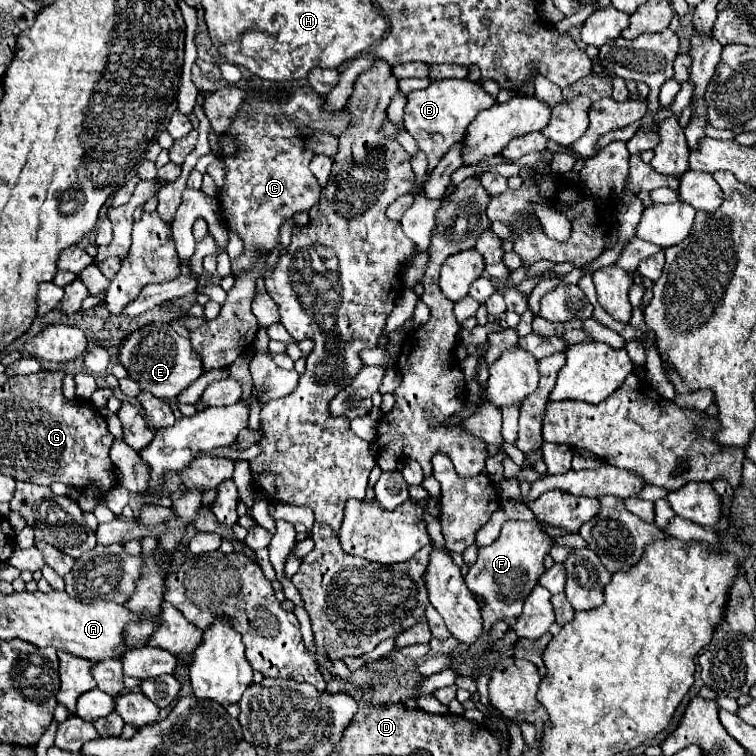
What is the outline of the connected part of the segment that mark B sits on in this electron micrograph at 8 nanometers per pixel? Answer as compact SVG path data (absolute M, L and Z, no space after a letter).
M434 80L424 90L414 90L408 94L408 102L404 108L404 128L418 142L418 148L428 156L428 176L432 168L440 162L440 158L448 152L448 148L460 140L464 140L470 122L486 108L492 108L496 100L484 92L478 82L470 80Z

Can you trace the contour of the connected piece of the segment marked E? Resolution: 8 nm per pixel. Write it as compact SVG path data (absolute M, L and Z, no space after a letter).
M152 322L140 330L128 334L118 348L120 364L128 370L128 376L140 384L144 392L150 392L156 398L172 400L188 388L200 374L200 356L192 348L190 340L182 338L170 324L166 322Z

